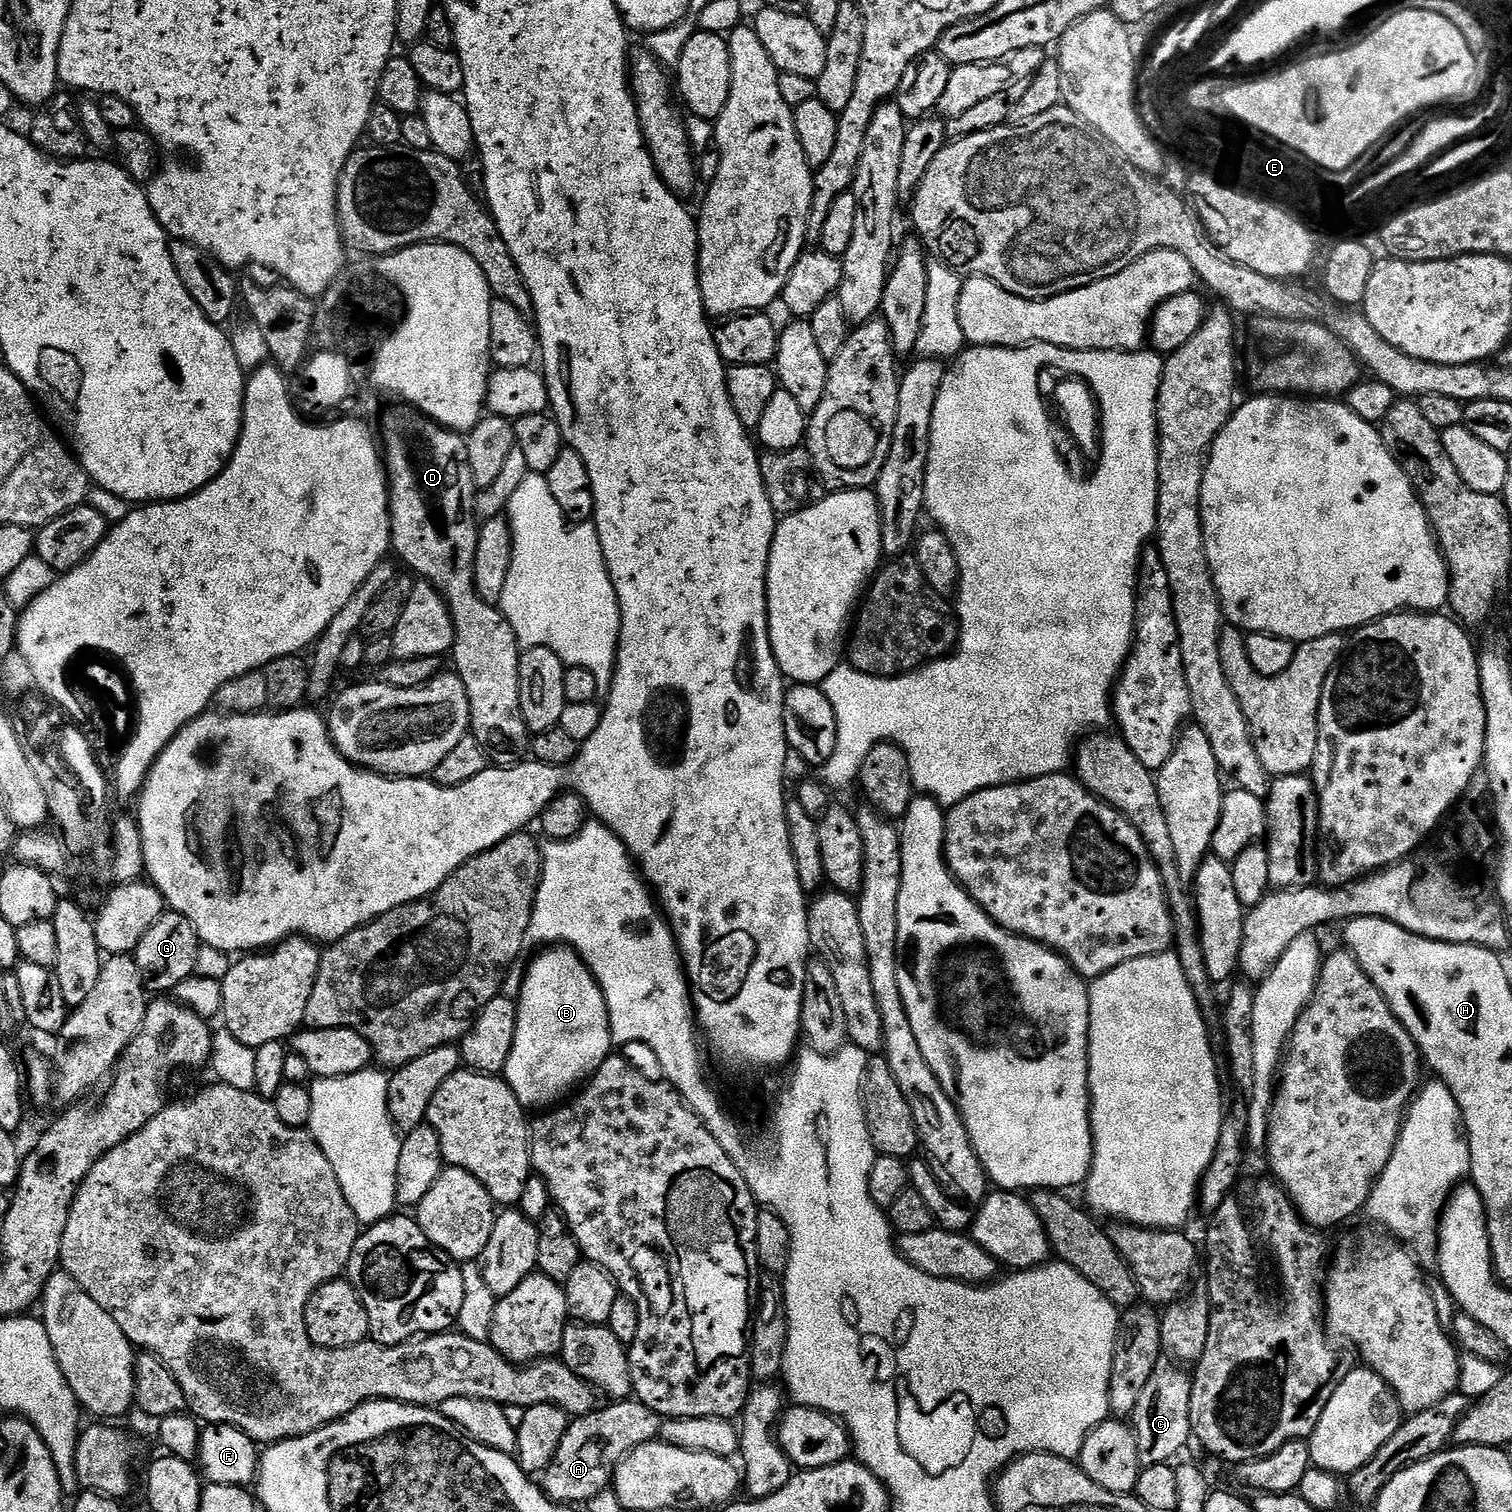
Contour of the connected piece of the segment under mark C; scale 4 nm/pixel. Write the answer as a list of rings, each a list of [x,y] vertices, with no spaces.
[[[1161,1362],[1150,1374],[1150,1382],[1142,1390],[1138,1397],[1138,1406],[1134,1406],[1130,1417],[1132,1433],[1138,1442],[1138,1458],[1143,1466],[1166,1464],[1175,1461],[1180,1451],[1187,1446],[1188,1440],[1193,1439],[1192,1423],[1190,1422],[1190,1394],[1192,1393],[1192,1376],[1181,1365],[1175,1362]]]

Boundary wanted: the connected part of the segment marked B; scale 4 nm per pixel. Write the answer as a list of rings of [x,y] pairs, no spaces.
[[[548,946],[541,952],[544,953],[529,966],[528,973],[522,976],[520,980],[520,994],[515,1001],[516,1033],[514,1034],[514,1046],[510,1050],[510,1058],[506,1062],[502,1073],[503,1079],[507,1080],[510,1086],[510,1090],[514,1090],[518,1102],[526,1110],[533,1110],[532,1108],[540,1108],[536,1110],[548,1110],[553,1106],[559,1105],[565,1098],[571,1097],[581,1085],[591,1080],[594,1073],[602,1066],[602,1062],[606,1062],[606,1058],[613,1055],[614,1052],[612,1027],[610,1026],[610,1018],[608,1017],[606,998],[602,994],[602,990],[598,986],[598,982],[594,978],[591,968],[585,966],[584,959],[576,953],[574,948],[567,946]]]

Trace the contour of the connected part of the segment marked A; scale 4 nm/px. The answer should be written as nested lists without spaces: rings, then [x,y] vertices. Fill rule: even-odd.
[[[635,1398],[608,1402],[605,1405],[605,1408],[604,1405],[597,1407],[596,1411],[585,1416],[577,1416],[569,1423],[566,1434],[562,1434],[562,1442],[558,1446],[550,1466],[542,1473],[544,1493],[557,1504],[583,1505],[594,1498],[596,1494],[611,1485],[612,1475],[616,1473],[616,1468],[622,1462],[622,1458],[626,1458],[626,1454],[630,1454],[638,1446],[659,1437],[662,1417],[654,1410],[650,1410],[650,1406],[641,1404]]]

